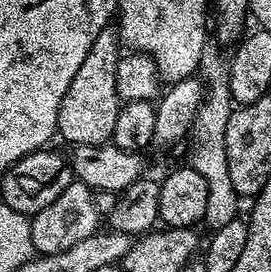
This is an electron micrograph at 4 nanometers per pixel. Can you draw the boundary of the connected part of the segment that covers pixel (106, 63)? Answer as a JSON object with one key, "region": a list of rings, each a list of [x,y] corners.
{"region":[[[117,30],[101,31],[92,41],[92,49],[88,49],[88,57],[84,57],[84,65],[76,69],[76,77],[72,77],[72,85],[68,85],[68,93],[64,93],[64,101],[60,101],[57,134],[63,135],[70,145],[100,145],[112,140],[112,129],[116,129],[116,113],[120,100],[116,93],[116,65],[120,58],[120,40]]]}

